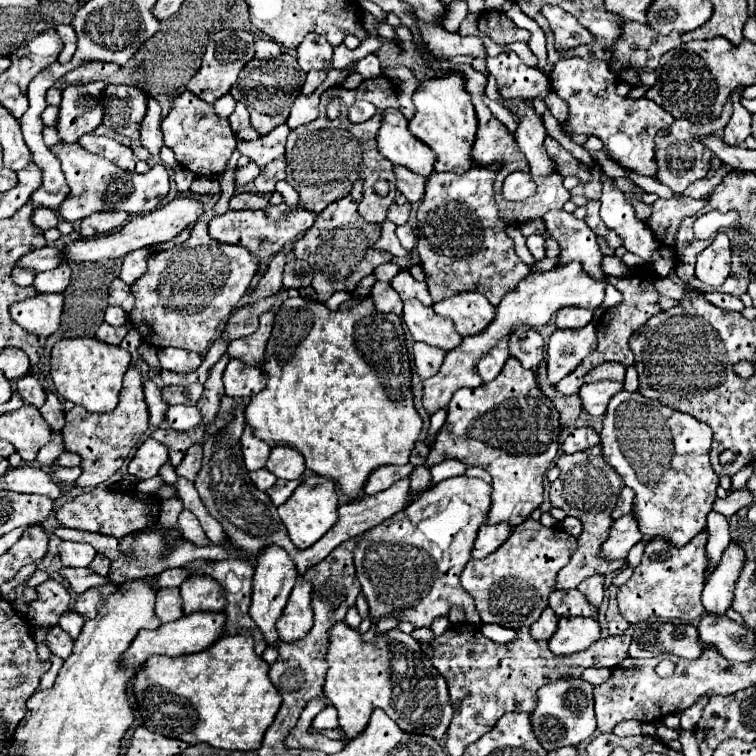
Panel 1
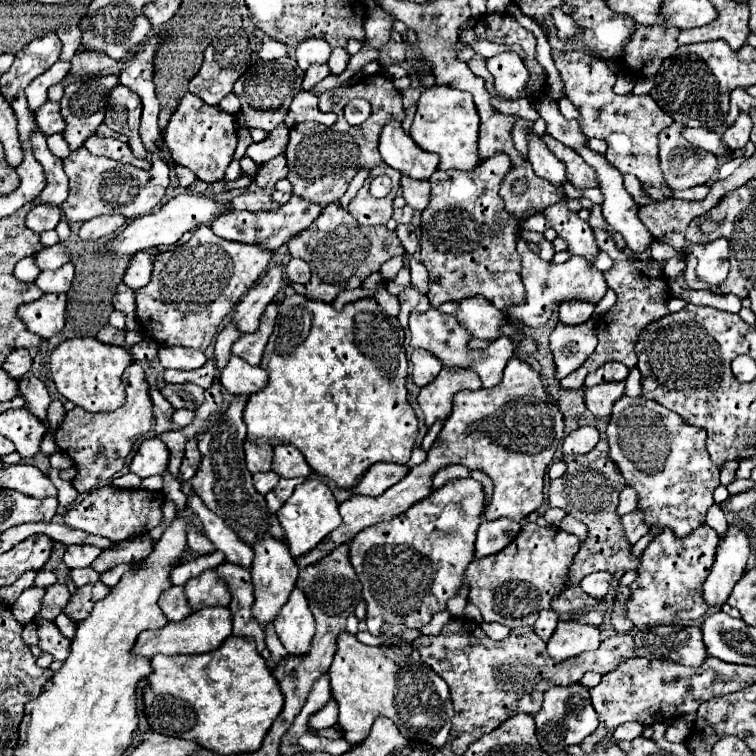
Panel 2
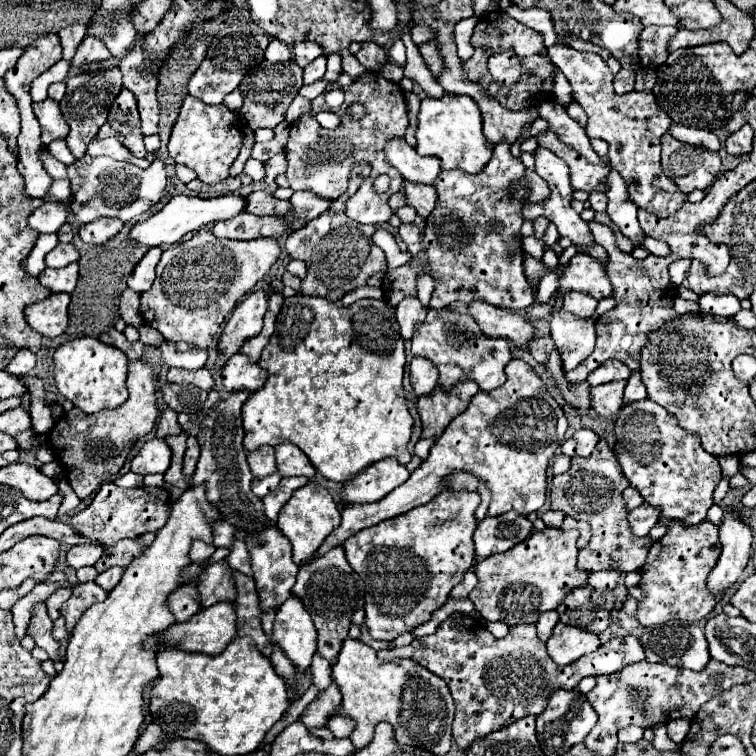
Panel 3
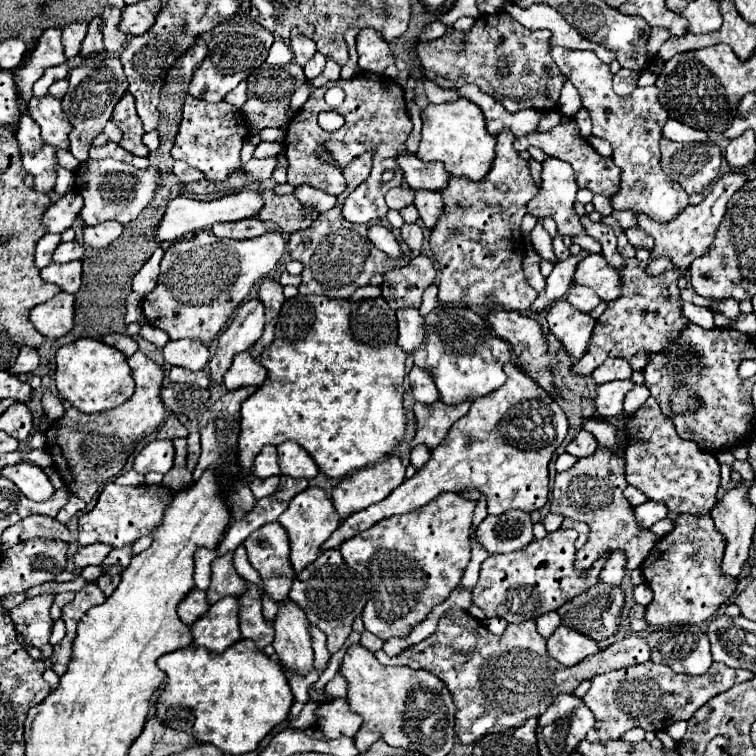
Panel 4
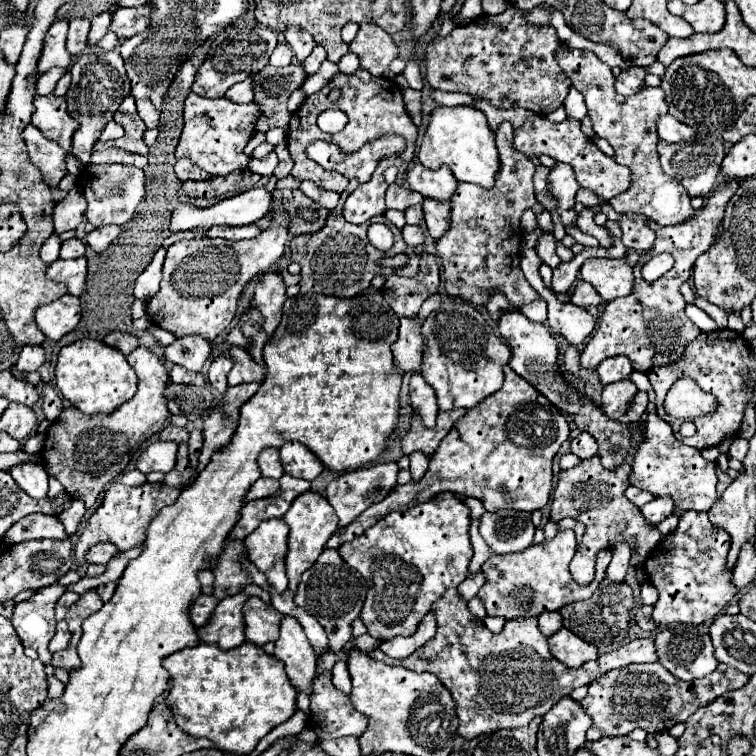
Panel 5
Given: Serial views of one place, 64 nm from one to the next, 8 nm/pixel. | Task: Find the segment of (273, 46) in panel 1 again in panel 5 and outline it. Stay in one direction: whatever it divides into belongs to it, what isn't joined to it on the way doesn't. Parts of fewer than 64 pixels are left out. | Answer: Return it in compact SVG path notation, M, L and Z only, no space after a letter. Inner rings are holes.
M278 44L274 50L274 56L270 58L272 66L288 66L294 58L294 52L288 48L288 44Z

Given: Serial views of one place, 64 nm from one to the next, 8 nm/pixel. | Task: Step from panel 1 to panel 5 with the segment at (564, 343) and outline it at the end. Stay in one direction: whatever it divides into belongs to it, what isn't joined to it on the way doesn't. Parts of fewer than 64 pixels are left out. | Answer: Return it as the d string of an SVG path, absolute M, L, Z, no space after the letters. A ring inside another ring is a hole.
M554 296L548 302L548 326L576 346L590 336L596 326L596 318L588 310L574 306L572 302L560 304Z

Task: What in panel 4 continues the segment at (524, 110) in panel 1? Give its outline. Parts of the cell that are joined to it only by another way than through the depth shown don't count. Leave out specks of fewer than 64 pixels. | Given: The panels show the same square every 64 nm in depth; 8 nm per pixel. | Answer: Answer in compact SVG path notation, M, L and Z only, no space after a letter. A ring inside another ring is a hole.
M548 158L542 170L542 188L528 204L528 212L536 218L554 218L562 236L584 234L580 216L574 210L578 184L570 164Z

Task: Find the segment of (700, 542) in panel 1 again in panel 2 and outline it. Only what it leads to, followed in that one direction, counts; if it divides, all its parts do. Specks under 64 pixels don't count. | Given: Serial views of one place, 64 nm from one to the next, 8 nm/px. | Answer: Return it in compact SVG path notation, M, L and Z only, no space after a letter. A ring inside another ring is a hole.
M702 524L684 538L678 538L670 528L664 528L644 550L638 578L630 584L632 596L626 616L634 622L634 626L680 624L682 620L702 618L710 608L702 598L702 584L712 568L718 542L720 538L716 530L712 530L708 524Z

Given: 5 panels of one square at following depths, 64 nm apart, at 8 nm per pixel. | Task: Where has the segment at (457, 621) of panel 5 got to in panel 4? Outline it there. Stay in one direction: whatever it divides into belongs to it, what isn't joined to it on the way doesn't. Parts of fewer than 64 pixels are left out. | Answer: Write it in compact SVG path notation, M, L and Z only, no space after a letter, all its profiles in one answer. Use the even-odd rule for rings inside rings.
M450 608L438 622L436 632L424 642L390 658L384 650L374 652L380 664L410 666L438 676L450 690L456 704L456 736L462 744L472 744L486 734L520 728L528 718L542 716L558 694L572 694L580 682L618 668L650 660L648 642L636 634L600 650L596 656L576 666L560 666L546 652L546 640L536 632L536 620L508 624L502 636L494 636L484 622L472 618L462 608Z

